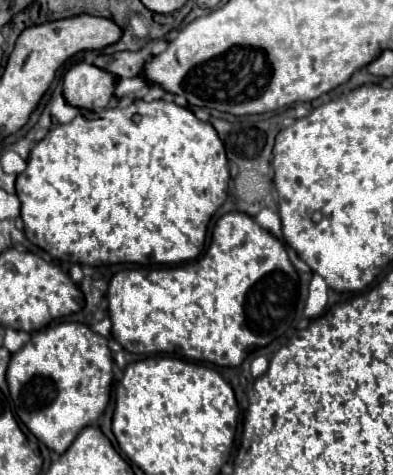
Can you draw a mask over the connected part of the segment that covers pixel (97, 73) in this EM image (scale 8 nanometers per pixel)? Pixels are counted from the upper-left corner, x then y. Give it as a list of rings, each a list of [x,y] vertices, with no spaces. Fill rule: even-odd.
[[[77,63],[63,77],[63,95],[67,103],[75,107],[101,111],[113,97],[115,81],[117,79],[105,69],[89,63]]]

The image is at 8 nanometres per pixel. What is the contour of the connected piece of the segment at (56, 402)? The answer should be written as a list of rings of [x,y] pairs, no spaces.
[[[59,323],[35,331],[29,343],[13,353],[7,383],[15,411],[25,427],[55,453],[63,453],[77,433],[95,421],[109,403],[113,355],[107,339],[83,323]]]

